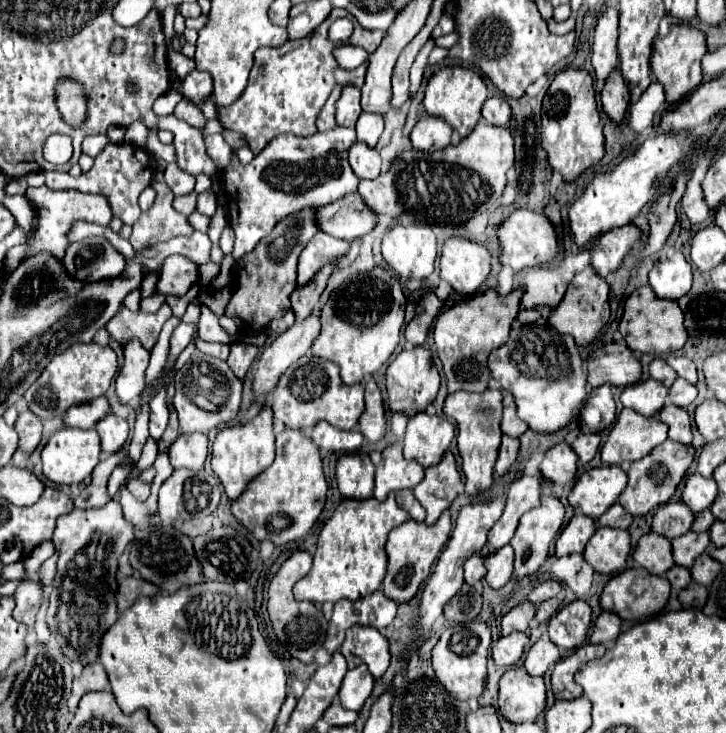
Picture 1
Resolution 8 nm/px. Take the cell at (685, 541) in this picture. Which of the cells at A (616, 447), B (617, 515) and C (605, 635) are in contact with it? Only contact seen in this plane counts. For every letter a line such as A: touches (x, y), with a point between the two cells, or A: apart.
A: apart
B: apart
C: apart

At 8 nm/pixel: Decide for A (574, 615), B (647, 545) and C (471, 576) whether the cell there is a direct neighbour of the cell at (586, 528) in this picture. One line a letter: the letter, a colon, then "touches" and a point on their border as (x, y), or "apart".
A: apart
B: apart
C: apart

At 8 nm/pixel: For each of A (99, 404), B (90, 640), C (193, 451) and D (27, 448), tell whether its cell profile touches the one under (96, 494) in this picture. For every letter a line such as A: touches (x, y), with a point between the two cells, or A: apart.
A: apart
B: touches (92, 507)
C: apart
D: apart

